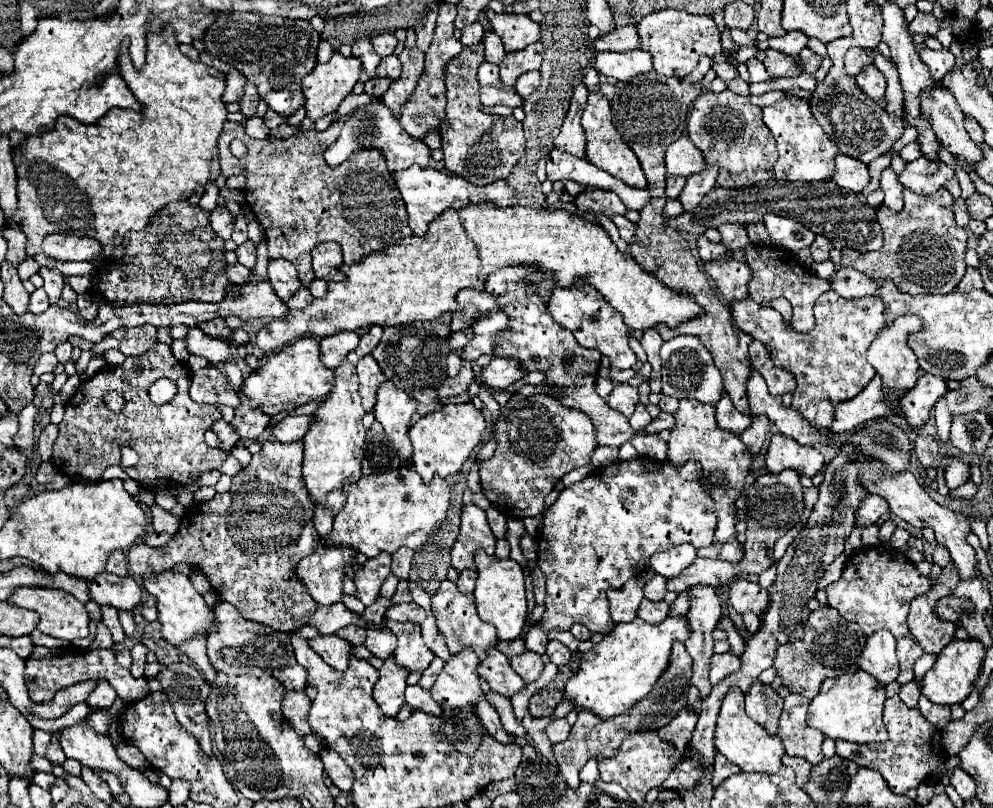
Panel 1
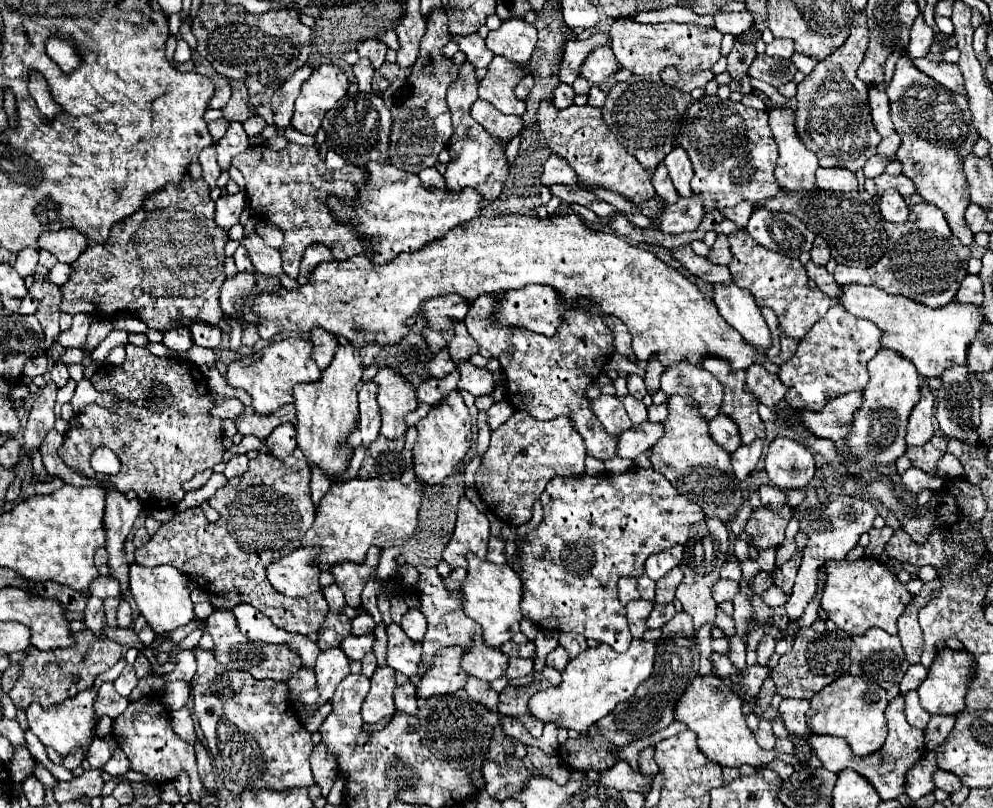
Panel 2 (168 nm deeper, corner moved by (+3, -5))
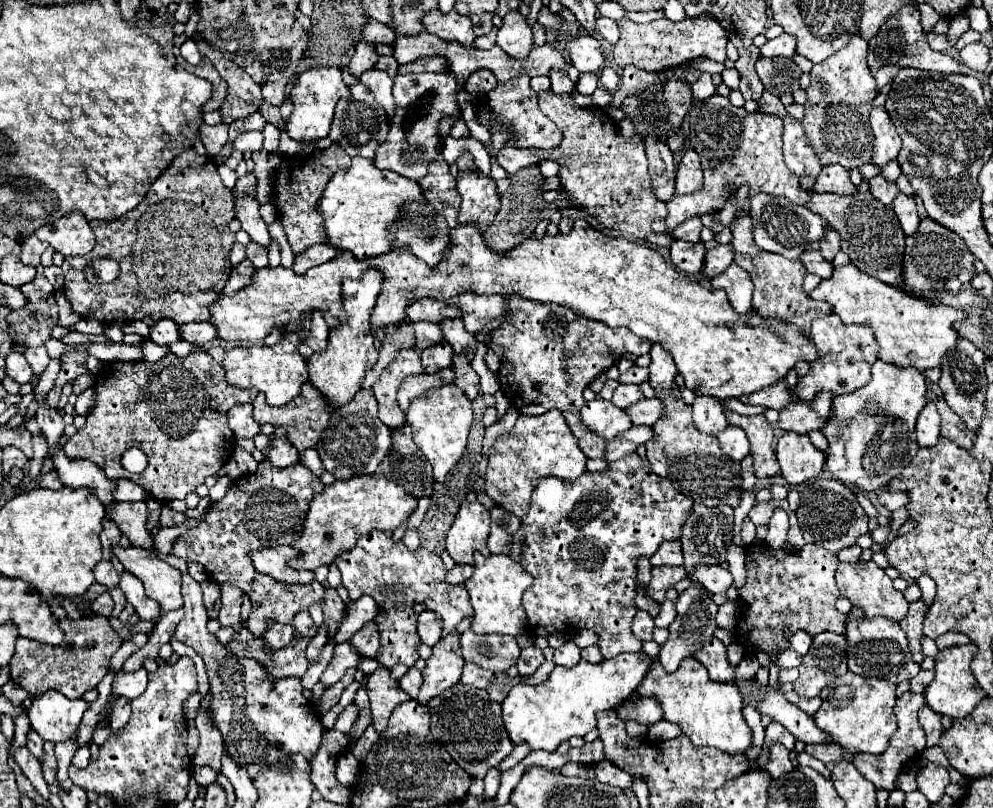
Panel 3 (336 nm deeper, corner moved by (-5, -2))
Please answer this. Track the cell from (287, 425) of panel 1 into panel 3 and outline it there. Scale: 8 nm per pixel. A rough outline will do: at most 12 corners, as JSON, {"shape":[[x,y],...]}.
{"shape":[[273,438],[267,458],[279,468],[299,462],[287,438]]}

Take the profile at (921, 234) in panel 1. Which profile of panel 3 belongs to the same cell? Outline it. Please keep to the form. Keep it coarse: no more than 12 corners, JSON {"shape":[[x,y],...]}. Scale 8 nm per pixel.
{"shape":[[923,218],[901,288],[951,292],[975,276],[963,238]]}

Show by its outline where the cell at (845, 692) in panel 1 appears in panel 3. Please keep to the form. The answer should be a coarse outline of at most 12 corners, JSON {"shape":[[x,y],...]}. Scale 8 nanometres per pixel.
{"shape":[[847,672],[813,720],[849,752],[883,754],[895,684]]}

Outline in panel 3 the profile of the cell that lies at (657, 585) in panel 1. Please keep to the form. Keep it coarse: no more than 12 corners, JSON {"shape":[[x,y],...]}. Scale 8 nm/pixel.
{"shape":[[637,610],[631,628],[639,640],[653,640],[653,618]]}

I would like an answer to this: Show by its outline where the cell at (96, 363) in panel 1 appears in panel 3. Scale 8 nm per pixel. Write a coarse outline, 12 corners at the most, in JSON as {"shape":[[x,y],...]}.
{"shape":[[95,390],[77,396],[75,414],[87,414],[95,402]]}

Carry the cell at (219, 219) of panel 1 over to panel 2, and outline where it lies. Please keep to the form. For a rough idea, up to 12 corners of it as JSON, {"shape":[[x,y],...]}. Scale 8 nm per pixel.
{"shape":[[247,193],[223,195],[217,201],[215,221],[223,229],[239,223]]}

